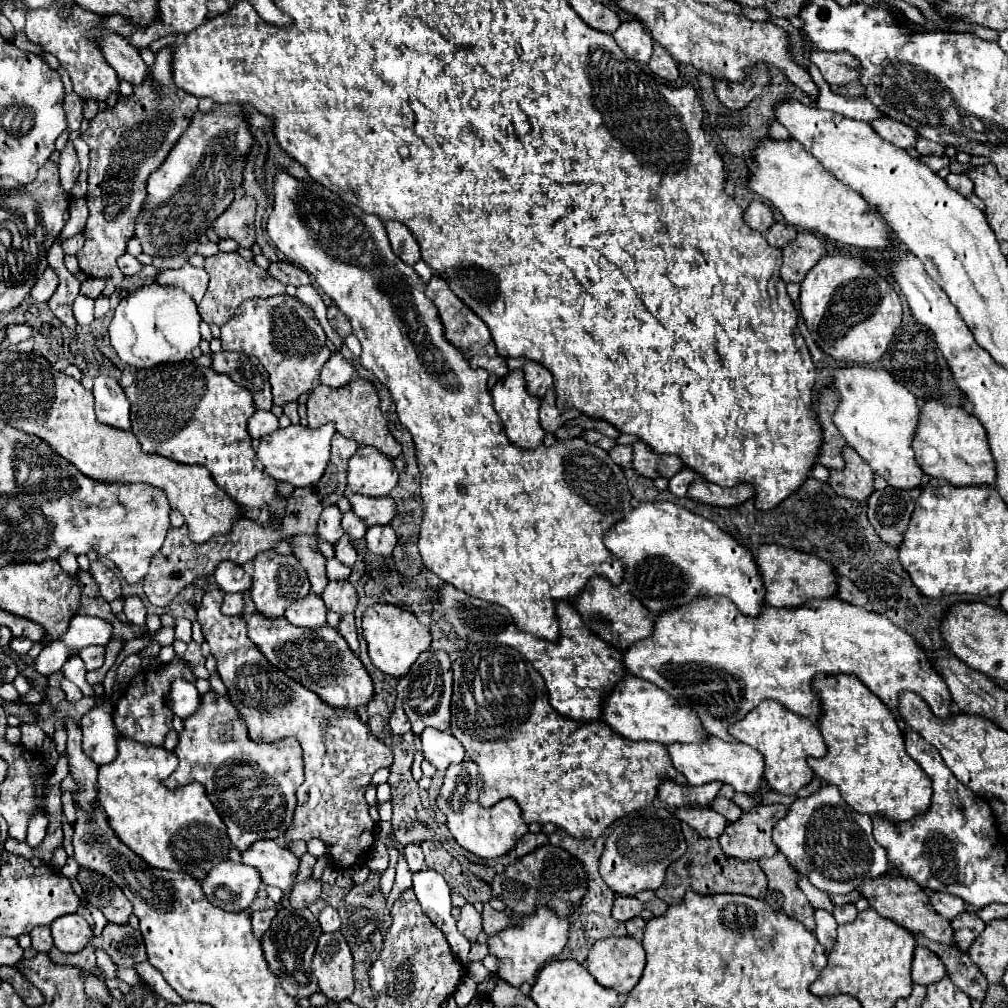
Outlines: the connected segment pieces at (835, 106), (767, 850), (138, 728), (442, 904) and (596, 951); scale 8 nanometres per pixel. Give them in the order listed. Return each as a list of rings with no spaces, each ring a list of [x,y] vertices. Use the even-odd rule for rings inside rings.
[[[810,65],[808,71],[820,89],[818,99],[816,99],[816,105],[820,109],[830,109],[834,113],[840,113],[844,117],[858,119],[858,121],[872,121],[882,115],[878,109],[874,109],[874,105],[866,97],[844,97],[844,95],[832,93],[830,85],[824,81],[822,73],[814,65]]]
[[[780,803],[754,807],[738,821],[726,825],[724,833],[718,837],[722,851],[738,861],[758,861],[776,855],[778,849],[772,841],[772,827],[786,817],[786,813],[788,807]]]
[[[176,657],[174,663],[162,665],[160,669],[142,669],[136,677],[132,677],[132,681],[122,687],[122,697],[118,699],[114,709],[114,723],[118,733],[142,745],[160,747],[168,731],[172,731],[172,717],[174,717],[174,713],[170,713],[170,707],[166,705],[166,693],[170,693],[170,685],[178,677],[196,683],[196,675],[192,673],[190,663],[180,657]]]
[[[422,869],[422,871],[414,873],[412,881],[414,881],[414,893],[420,901],[422,911],[446,933],[452,953],[464,967],[468,967],[470,965],[470,961],[468,961],[470,943],[458,933],[456,921],[450,915],[452,903],[450,903],[448,883],[434,869]]]
[[[634,937],[598,939],[586,959],[590,975],[604,987],[626,995],[644,971],[644,949]]]

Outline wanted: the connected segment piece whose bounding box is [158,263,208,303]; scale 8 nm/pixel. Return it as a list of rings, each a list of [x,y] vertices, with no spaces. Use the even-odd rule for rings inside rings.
[[[182,265],[180,269],[166,269],[158,275],[160,285],[172,285],[178,289],[184,289],[196,303],[202,301],[206,287],[208,287],[208,273],[204,269]]]

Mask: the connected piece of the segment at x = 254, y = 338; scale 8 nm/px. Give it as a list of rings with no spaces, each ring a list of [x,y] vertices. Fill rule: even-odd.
[[[286,293],[268,299],[244,301],[236,309],[234,317],[230,317],[230,321],[220,327],[220,331],[220,343],[224,351],[258,357],[258,361],[270,375],[276,405],[296,401],[302,393],[314,389],[318,385],[320,369],[330,357],[330,349],[326,347],[326,335],[312,307]]]

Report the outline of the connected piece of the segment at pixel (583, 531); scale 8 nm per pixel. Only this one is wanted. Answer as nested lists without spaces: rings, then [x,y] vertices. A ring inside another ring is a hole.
[[[278,171],[276,177],[274,177],[274,207],[272,207],[272,213],[270,213],[268,223],[266,223],[266,233],[268,233],[270,241],[286,255],[286,259],[290,263],[302,267],[304,271],[308,271],[314,277],[314,281],[320,285],[320,289],[348,317],[348,321],[352,325],[352,335],[358,337],[358,341],[362,345],[362,353],[360,353],[362,367],[372,371],[374,377],[388,389],[388,393],[390,393],[390,397],[396,405],[396,413],[398,413],[400,423],[412,433],[414,447],[416,447],[416,461],[418,461],[418,469],[420,469],[420,477],[422,477],[420,479],[420,483],[422,483],[420,497],[422,497],[424,515],[422,515],[418,549],[420,549],[424,565],[432,573],[436,573],[442,581],[452,583],[456,589],[460,589],[464,593],[470,593],[474,597],[480,597],[484,601],[498,603],[498,605],[506,607],[510,611],[510,615],[514,617],[518,629],[522,629],[526,633],[532,633],[532,635],[538,635],[540,639],[556,641],[558,639],[558,623],[556,623],[556,617],[554,617],[556,599],[568,599],[568,597],[578,595],[578,591],[586,585],[586,581],[592,575],[604,575],[614,585],[622,583],[622,573],[624,573],[622,563],[620,563],[620,559],[616,559],[606,549],[606,545],[602,543],[602,537],[614,525],[614,521],[620,521],[632,509],[632,495],[626,487],[624,471],[610,459],[610,455],[606,451],[598,449],[596,445],[590,445],[584,437],[558,439],[550,447],[540,445],[540,447],[530,449],[530,451],[528,449],[522,451],[514,443],[508,441],[508,437],[504,435],[502,421],[492,407],[492,397],[490,397],[490,391],[488,391],[488,373],[484,369],[470,367],[470,363],[466,363],[462,353],[458,353],[458,349],[454,349],[454,345],[450,345],[450,341],[446,341],[446,335],[442,333],[442,321],[438,321],[438,311],[434,309],[434,303],[424,295],[422,279],[416,275],[416,271],[412,267],[406,267],[392,253],[384,223],[376,215],[370,215],[370,213],[362,211],[360,207],[342,201],[340,197],[336,197],[332,191],[328,191],[326,187],[322,187],[316,181],[300,181],[292,175],[288,175],[286,171]]]

